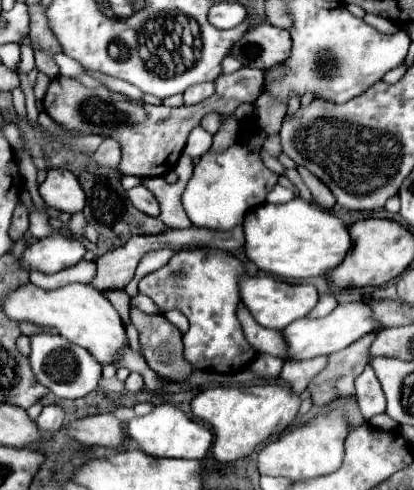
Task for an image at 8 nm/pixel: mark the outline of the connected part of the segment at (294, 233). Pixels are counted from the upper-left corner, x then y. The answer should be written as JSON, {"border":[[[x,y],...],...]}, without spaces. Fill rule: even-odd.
{"border":[[[295,195],[291,201],[283,205],[259,205],[255,211],[251,211],[245,219],[245,251],[247,257],[263,271],[273,273],[283,279],[309,279],[309,277],[325,277],[329,269],[339,265],[345,257],[345,253],[351,249],[351,235],[343,219],[333,215],[327,209],[321,209],[315,203],[303,201],[299,195]]]}

